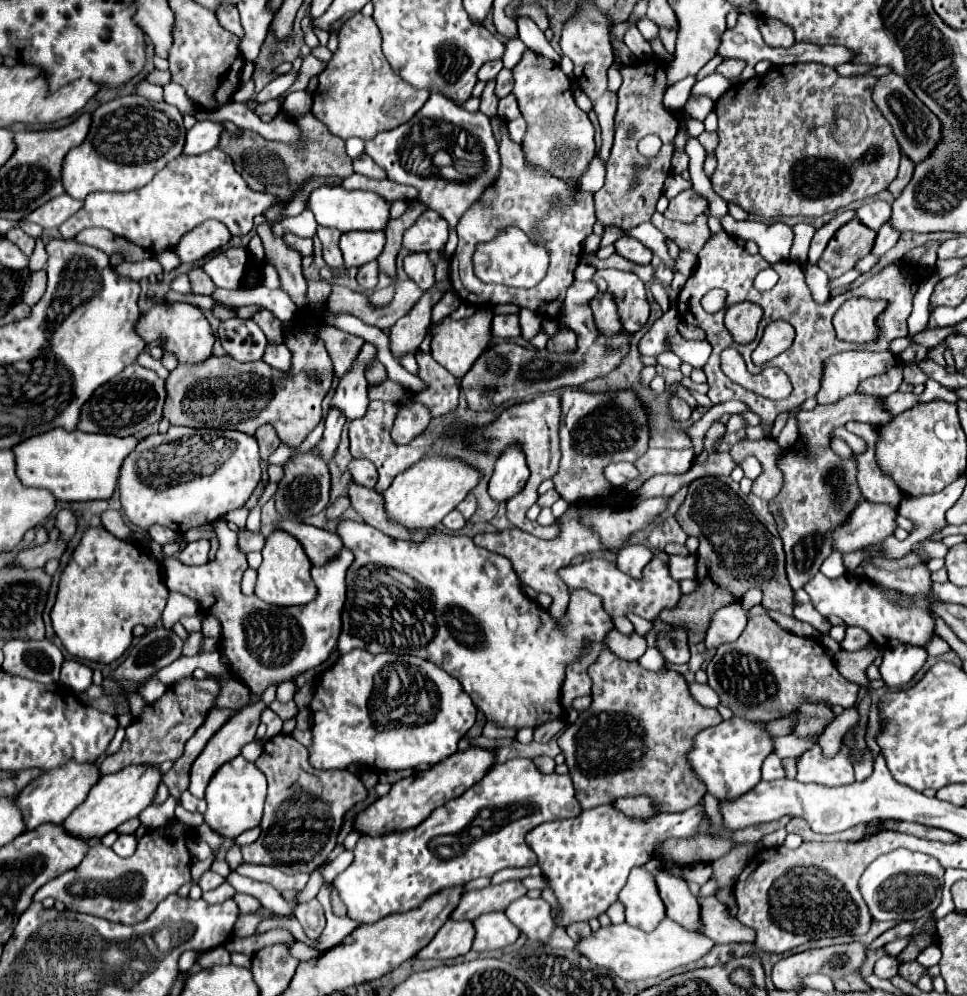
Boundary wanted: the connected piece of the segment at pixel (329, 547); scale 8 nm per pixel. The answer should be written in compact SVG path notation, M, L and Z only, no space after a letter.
M286 519L286 521L278 523L278 527L288 531L290 535L294 535L302 543L312 565L324 565L324 563L332 561L334 557L340 555L340 551L344 547L342 539L336 533L330 533L330 531L314 527L314 525Z

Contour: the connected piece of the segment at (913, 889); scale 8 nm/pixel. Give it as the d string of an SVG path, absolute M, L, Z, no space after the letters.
M896 849L872 861L860 877L860 893L876 921L918 921L932 913L942 897L944 867L930 855Z

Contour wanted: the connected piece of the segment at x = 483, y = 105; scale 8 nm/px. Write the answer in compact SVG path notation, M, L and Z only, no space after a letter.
M496 79L486 81L486 87L484 87L482 97L480 97L480 111L486 113L488 117L496 117L498 97L496 97L496 93L494 93L494 87L496 87Z

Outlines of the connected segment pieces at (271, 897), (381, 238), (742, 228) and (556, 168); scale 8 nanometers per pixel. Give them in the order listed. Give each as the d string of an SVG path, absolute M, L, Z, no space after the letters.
M232 871L228 875L228 883L238 891L238 893L246 893L246 895L252 895L256 899L260 899L262 907L268 907L270 911L274 913L292 913L292 907L282 899L282 895L268 883L258 883L254 879L246 879L242 875L238 875L236 871Z
M350 231L340 236L340 251L346 267L362 267L374 261L386 243L384 231Z
M730 215L720 217L724 231L732 237L752 239L760 247L760 255L768 263L778 263L788 259L792 247L792 229L786 223L758 223L758 221L736 221Z
M530 49L524 51L520 63L512 71L516 81L512 93L516 95L522 117L528 123L524 137L524 151L528 161L550 169L554 175L570 181L572 185L578 185L580 175L596 153L596 143L588 113L584 113L572 97L570 79L558 69L556 63Z

